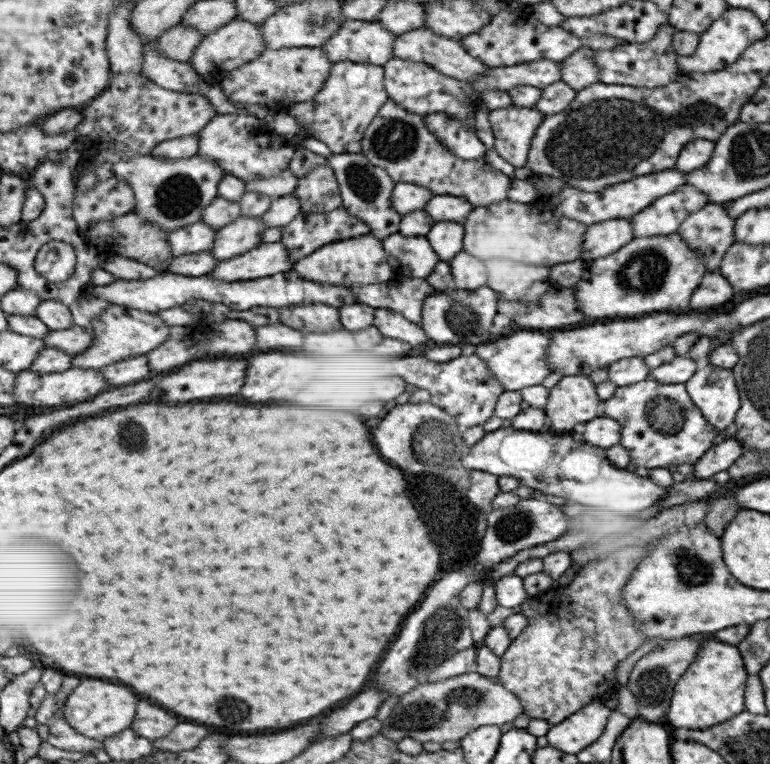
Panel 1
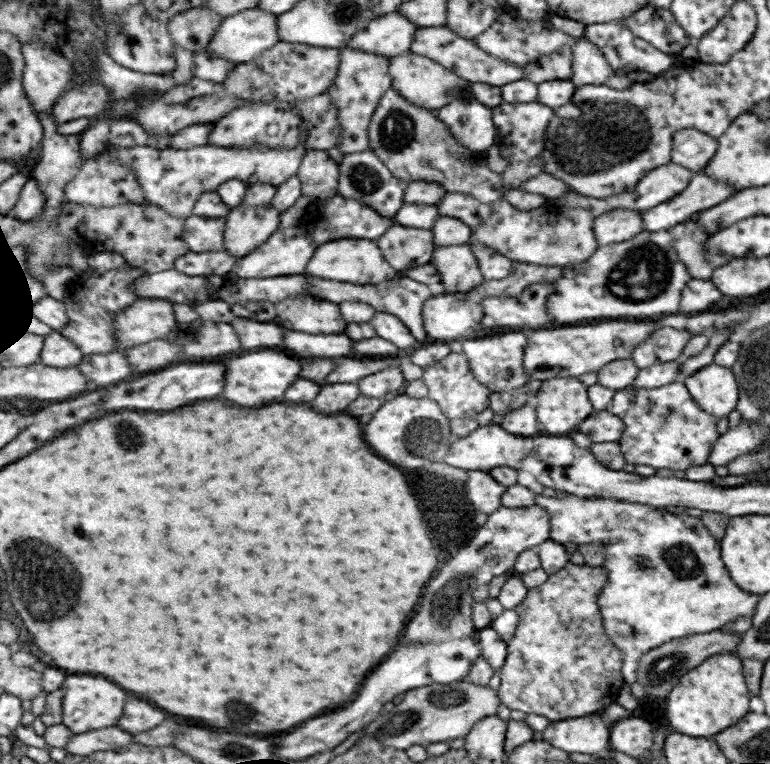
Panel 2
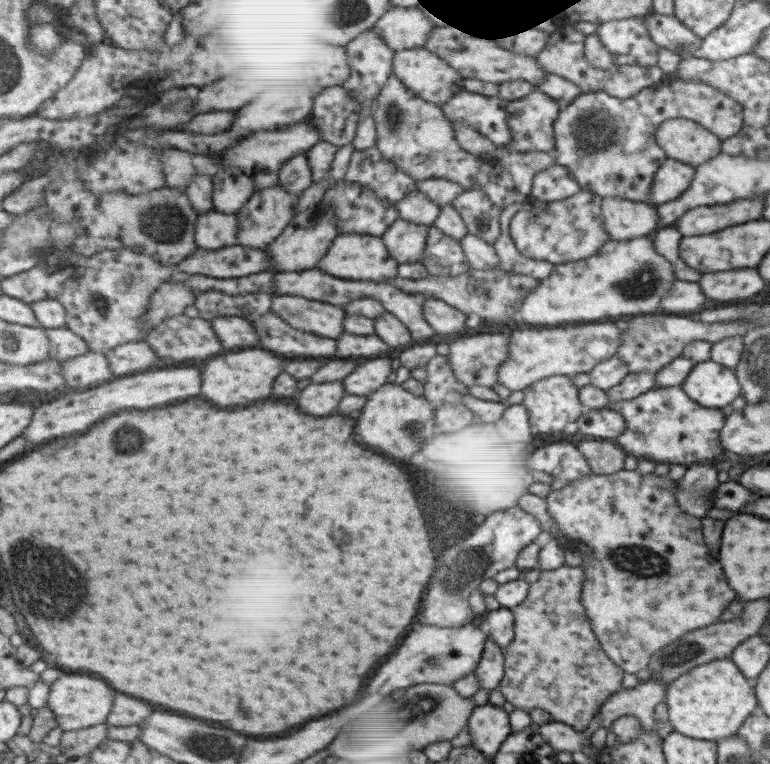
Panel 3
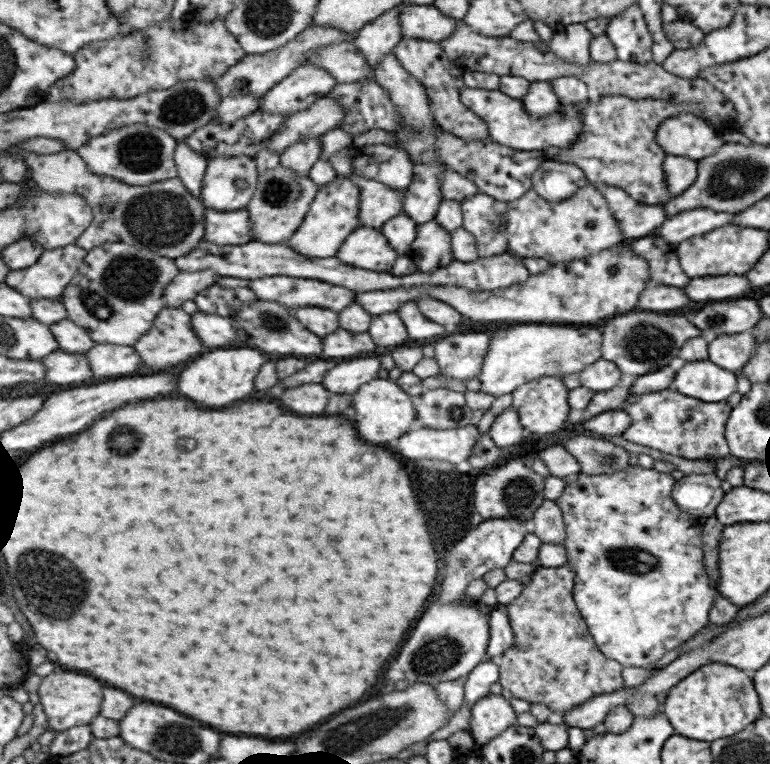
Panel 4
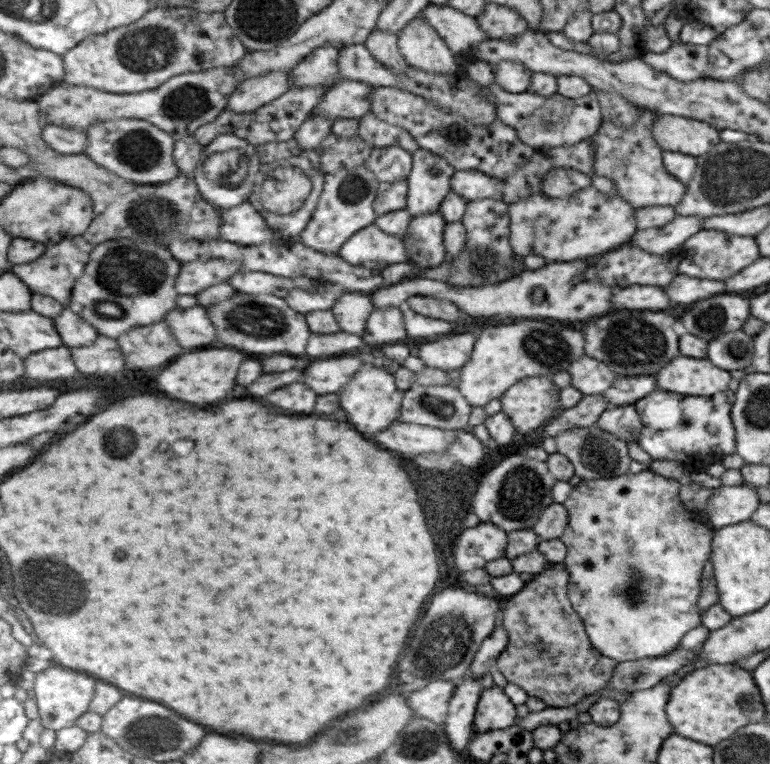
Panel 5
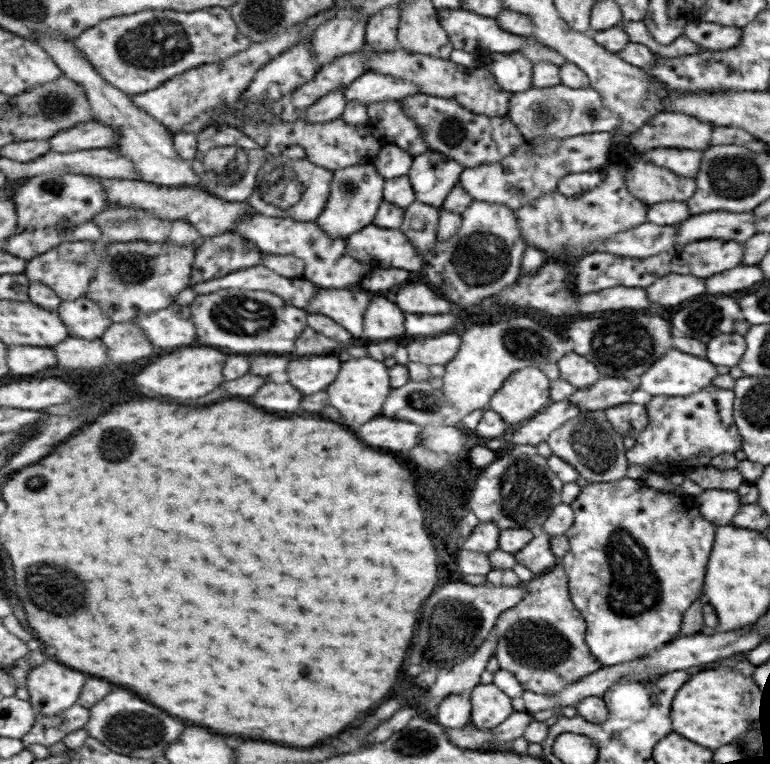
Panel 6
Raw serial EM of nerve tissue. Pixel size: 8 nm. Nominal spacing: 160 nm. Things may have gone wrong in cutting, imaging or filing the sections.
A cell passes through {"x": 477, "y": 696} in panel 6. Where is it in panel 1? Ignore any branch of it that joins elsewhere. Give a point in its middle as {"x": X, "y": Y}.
{"x": 482, "y": 746}

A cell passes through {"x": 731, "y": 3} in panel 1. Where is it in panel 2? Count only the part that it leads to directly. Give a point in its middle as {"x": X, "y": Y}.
{"x": 601, "y": 144}

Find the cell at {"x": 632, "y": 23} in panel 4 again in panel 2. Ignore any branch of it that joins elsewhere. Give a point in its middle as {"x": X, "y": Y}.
{"x": 623, "y": 51}

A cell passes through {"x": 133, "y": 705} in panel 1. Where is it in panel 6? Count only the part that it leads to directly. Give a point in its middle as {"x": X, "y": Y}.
{"x": 52, "y": 687}

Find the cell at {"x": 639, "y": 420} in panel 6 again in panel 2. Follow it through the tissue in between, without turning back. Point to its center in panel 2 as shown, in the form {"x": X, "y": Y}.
{"x": 602, "y": 426}

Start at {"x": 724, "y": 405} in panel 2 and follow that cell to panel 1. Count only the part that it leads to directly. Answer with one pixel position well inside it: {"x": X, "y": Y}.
{"x": 712, "y": 389}

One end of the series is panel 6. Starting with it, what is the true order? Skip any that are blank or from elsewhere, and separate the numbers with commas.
6, 5, 4, 3, 2, 1

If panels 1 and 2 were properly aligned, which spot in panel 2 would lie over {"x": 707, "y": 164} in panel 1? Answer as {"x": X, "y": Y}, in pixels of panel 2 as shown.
{"x": 707, "y": 164}

